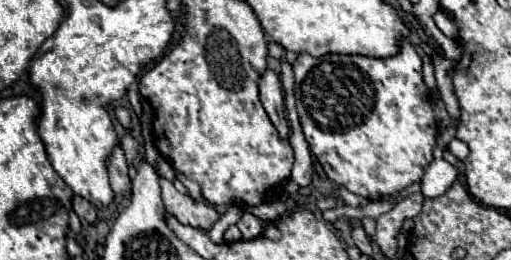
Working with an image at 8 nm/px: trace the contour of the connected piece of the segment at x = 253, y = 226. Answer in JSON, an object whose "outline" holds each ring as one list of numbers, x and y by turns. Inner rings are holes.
{"outline":[[243,215,241,217,241,221,237,223,237,227,243,223,243,221,247,221,247,231,243,229,243,239,255,239,255,237,259,237,261,233,263,233,263,221,259,221,255,215]]}

